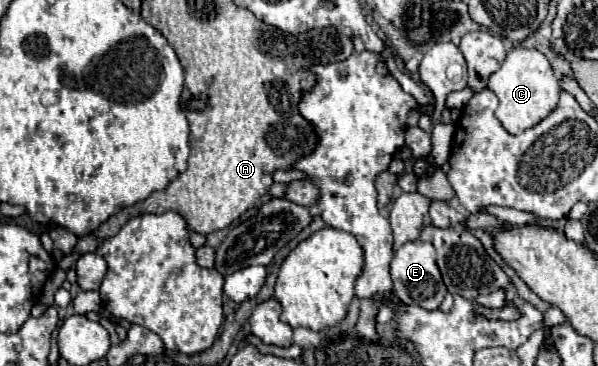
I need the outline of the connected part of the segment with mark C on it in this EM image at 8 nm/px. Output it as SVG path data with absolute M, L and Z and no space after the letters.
M514 46L508 52L500 70L490 76L488 88L500 100L496 108L496 118L510 134L520 134L544 120L556 108L560 96L560 80L556 78L546 56L538 50L530 50L524 46Z

